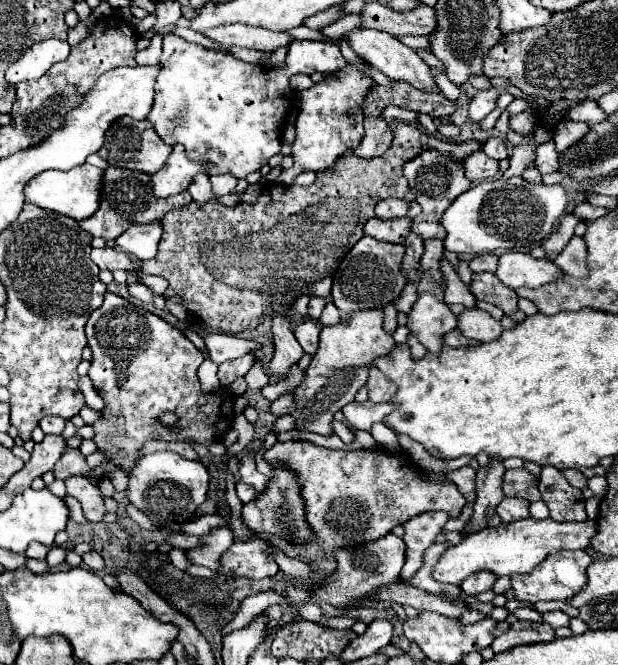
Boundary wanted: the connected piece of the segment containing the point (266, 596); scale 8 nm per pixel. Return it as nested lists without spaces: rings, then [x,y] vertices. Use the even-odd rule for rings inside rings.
[[[269,590],[269,592],[261,592],[261,594],[247,596],[247,598],[241,602],[235,618],[223,628],[223,636],[231,634],[231,632],[235,632],[235,630],[239,630],[239,628],[247,628],[249,620],[255,618],[255,614],[267,610],[267,608],[273,606],[273,604],[283,604],[283,602],[287,602],[287,598],[283,598],[283,596],[279,596],[279,594],[271,592],[271,590]]]

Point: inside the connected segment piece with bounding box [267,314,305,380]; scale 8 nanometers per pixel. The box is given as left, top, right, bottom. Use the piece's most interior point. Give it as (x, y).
(288, 351)

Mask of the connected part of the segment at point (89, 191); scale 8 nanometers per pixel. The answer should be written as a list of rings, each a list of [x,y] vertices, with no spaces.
[[[91,164],[75,166],[67,172],[61,170],[47,170],[39,176],[35,176],[31,182],[27,182],[25,188],[25,202],[31,202],[43,210],[57,212],[63,216],[71,216],[73,220],[83,220],[91,216],[99,208],[99,188],[101,188],[101,176],[103,170],[95,168]]]

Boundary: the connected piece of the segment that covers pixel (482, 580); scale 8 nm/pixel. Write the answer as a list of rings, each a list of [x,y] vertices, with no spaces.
[[[475,572],[475,574],[471,574],[471,576],[467,576],[467,578],[463,580],[461,590],[463,590],[465,594],[475,596],[475,594],[487,592],[487,590],[483,590],[483,588],[489,588],[489,590],[491,590],[495,580],[497,580],[497,576],[493,576],[491,572]]]

